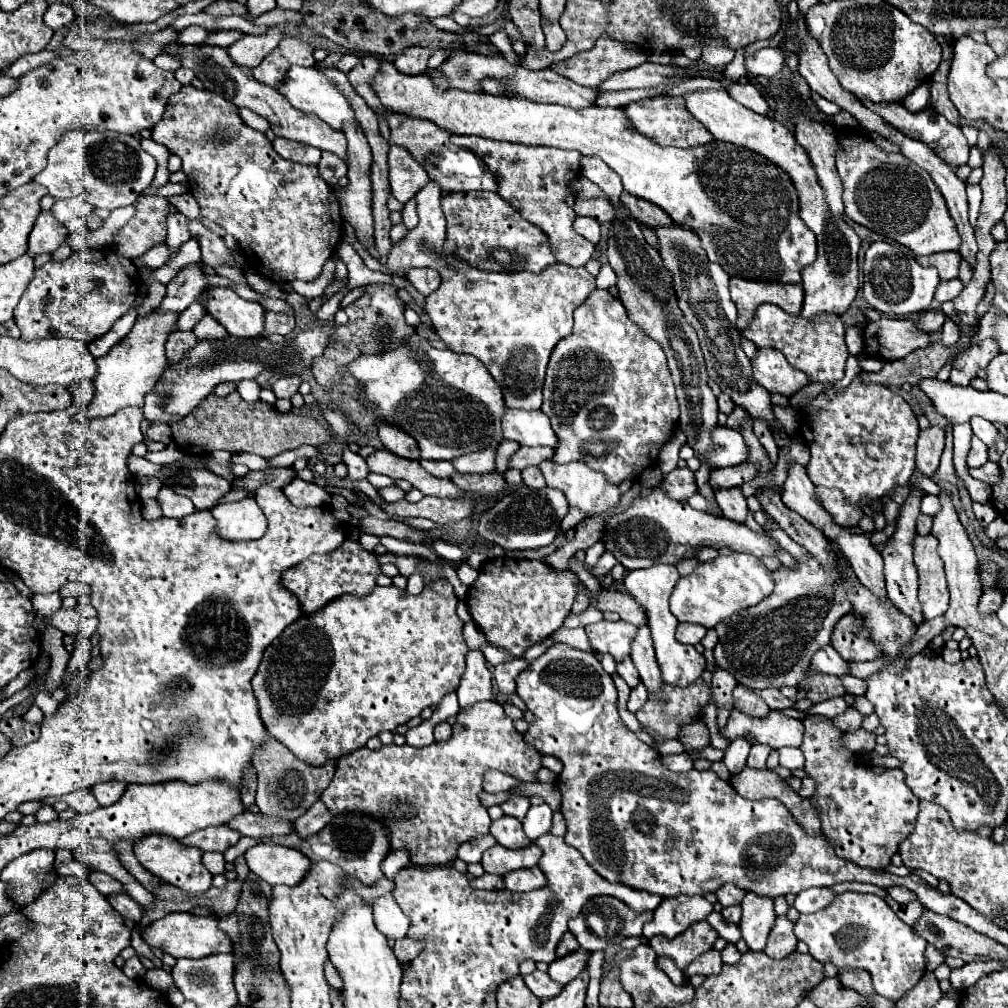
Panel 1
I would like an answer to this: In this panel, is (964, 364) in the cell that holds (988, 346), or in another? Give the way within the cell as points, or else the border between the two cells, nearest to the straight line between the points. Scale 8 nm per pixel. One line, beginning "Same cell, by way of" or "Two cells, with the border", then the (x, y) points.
Same cell, by way of (976, 356)

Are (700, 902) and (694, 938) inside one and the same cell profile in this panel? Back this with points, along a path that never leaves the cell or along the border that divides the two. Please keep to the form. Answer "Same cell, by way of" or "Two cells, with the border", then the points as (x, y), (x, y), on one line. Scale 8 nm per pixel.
Two cells, with the border (649, 939), (657, 935), (675, 938), (682, 934), (682, 932), (687, 931), (692, 924), (706, 919)

